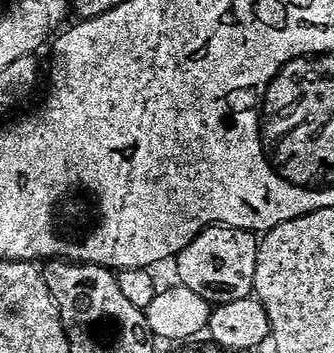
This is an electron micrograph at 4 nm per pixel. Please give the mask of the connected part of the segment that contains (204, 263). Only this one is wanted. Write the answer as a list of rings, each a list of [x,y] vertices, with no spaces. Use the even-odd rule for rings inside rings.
[[[209,224],[196,234],[196,238],[192,238],[192,242],[188,242],[188,246],[184,246],[184,250],[173,257],[172,265],[178,271],[177,283],[200,294],[200,298],[207,300],[211,306],[251,295],[254,291],[258,242],[259,237],[246,228]]]

